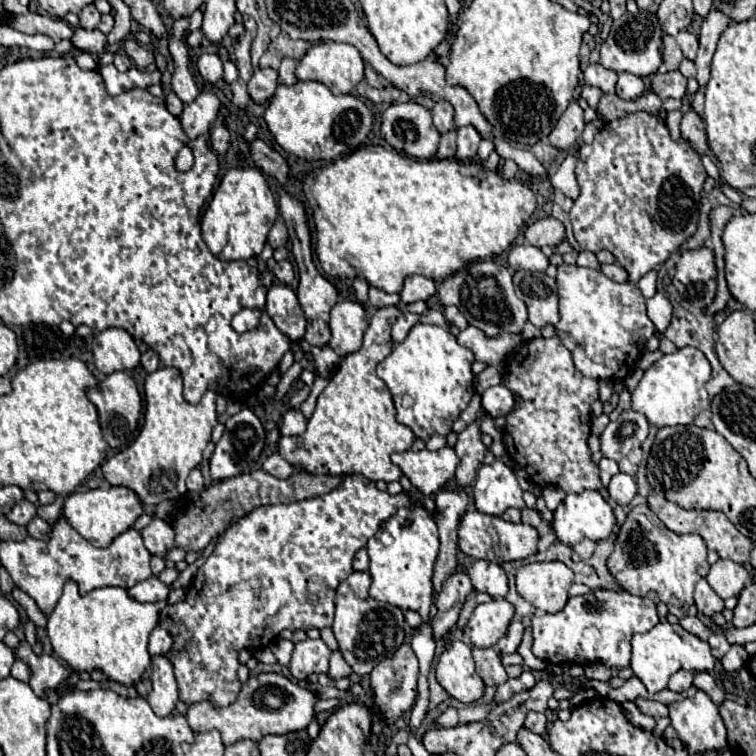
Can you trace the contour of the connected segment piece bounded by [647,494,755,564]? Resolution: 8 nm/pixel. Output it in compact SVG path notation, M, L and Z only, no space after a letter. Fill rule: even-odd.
M651 494L651 496L647 498L647 502L649 502L649 508L661 518L661 522L663 522L669 530L673 530L675 534L699 534L699 536L705 540L707 548L709 548L709 550L715 550L721 558L733 560L733 562L737 562L737 564L747 564L747 562L749 562L749 554L751 554L751 550L753 550L755 544L753 544L749 538L745 538L745 536L729 522L729 518L727 518L723 512L715 512L715 510L685 510L685 508L681 508L681 506L669 502L669 500L665 500L665 498L659 496L659 494Z

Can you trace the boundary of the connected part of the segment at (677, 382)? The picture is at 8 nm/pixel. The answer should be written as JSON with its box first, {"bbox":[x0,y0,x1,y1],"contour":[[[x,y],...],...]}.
{"bbox":[631,346,711,428],"contour":[[[685,346],[673,354],[665,354],[661,360],[645,370],[639,386],[631,394],[631,408],[645,414],[647,420],[657,428],[691,424],[699,412],[709,408],[711,400],[705,390],[709,378],[711,366],[703,352],[693,346]]]}

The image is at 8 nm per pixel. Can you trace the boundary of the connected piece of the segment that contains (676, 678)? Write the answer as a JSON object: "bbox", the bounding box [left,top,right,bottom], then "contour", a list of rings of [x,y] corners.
{"bbox":[669,670,693,692],"contour":[[[679,670],[679,672],[675,672],[671,678],[669,678],[669,690],[673,690],[673,692],[683,692],[683,690],[687,690],[689,686],[691,686],[691,682],[693,682],[693,672],[687,672],[687,670]]]}

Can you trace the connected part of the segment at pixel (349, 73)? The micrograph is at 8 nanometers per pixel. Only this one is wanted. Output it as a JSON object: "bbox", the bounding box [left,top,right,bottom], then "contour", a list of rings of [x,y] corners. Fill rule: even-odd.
{"bbox":[295,42,363,96],"contour":[[[319,42],[297,62],[295,76],[323,82],[335,96],[349,94],[363,80],[363,60],[351,44]]]}

